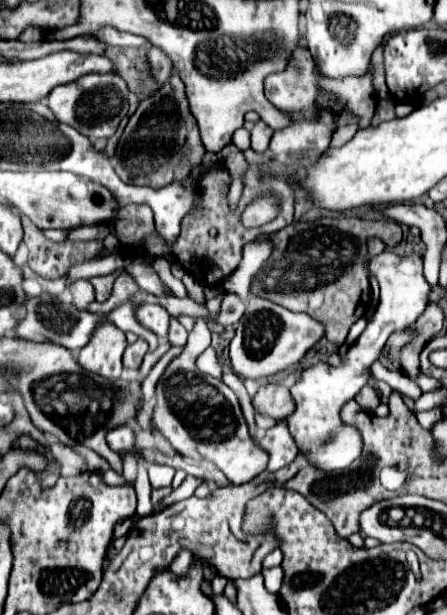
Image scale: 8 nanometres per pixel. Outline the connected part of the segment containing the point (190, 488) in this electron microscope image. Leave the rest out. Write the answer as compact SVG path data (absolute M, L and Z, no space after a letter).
M188 475L186 481L184 481L184 483L174 491L174 493L170 493L168 497L164 497L160 503L162 503L164 507L168 507L168 505L172 505L172 503L176 503L176 501L182 501L182 499L190 497L190 495L194 493L194 489L196 489L200 483L204 483L204 479L198 479L198 477Z

